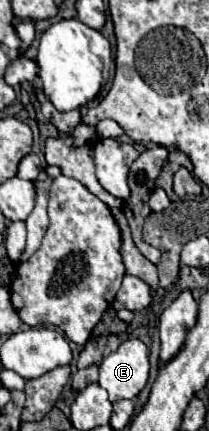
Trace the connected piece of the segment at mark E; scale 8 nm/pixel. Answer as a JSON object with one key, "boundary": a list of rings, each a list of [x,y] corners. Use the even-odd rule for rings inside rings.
{"boundary":[[[126,339],[116,351],[112,351],[108,357],[104,357],[100,365],[100,387],[104,387],[110,395],[110,401],[120,399],[136,399],[138,393],[144,389],[148,381],[148,347],[140,339]]]}

